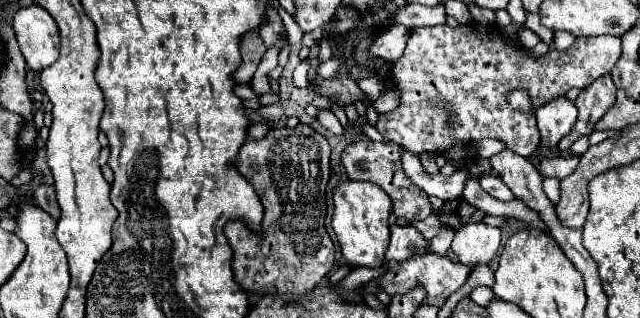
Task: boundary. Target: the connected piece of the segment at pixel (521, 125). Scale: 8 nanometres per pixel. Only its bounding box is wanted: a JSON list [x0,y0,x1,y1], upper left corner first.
[376,22,620,158]

